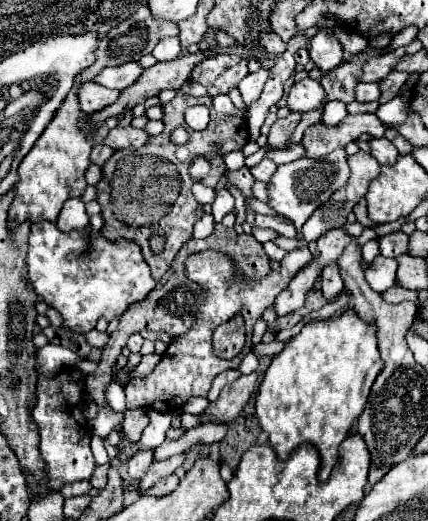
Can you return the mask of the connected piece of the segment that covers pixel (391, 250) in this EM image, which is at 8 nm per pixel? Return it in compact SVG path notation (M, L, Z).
M402 231L384 235L378 239L378 243L380 243L380 253L384 257L398 257L408 253L408 235L404 235Z

